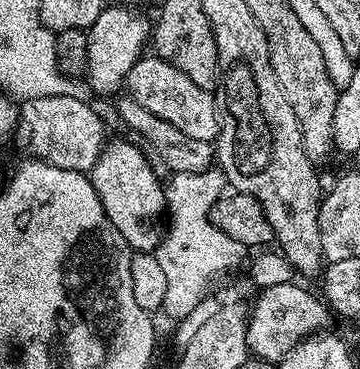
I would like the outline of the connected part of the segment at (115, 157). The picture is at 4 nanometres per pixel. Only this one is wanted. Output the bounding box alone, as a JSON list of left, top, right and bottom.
[89,139,167,253]

